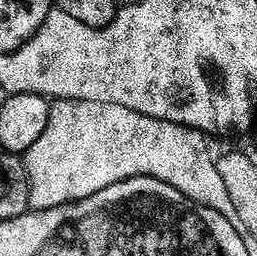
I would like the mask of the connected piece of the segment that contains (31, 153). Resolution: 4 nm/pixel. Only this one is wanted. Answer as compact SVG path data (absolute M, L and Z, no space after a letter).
M55 101L45 135L41 135L25 155L27 178L31 184L30 208L72 205L74 201L97 195L97 191L105 191L105 187L113 187L113 183L134 177L152 177L169 183L169 187L181 191L190 201L225 215L225 219L239 227L241 215L233 199L229 199L216 154L211 154L207 141L210 140L196 129L149 119L137 115L137 111L129 111L129 107L117 107L113 103Z

